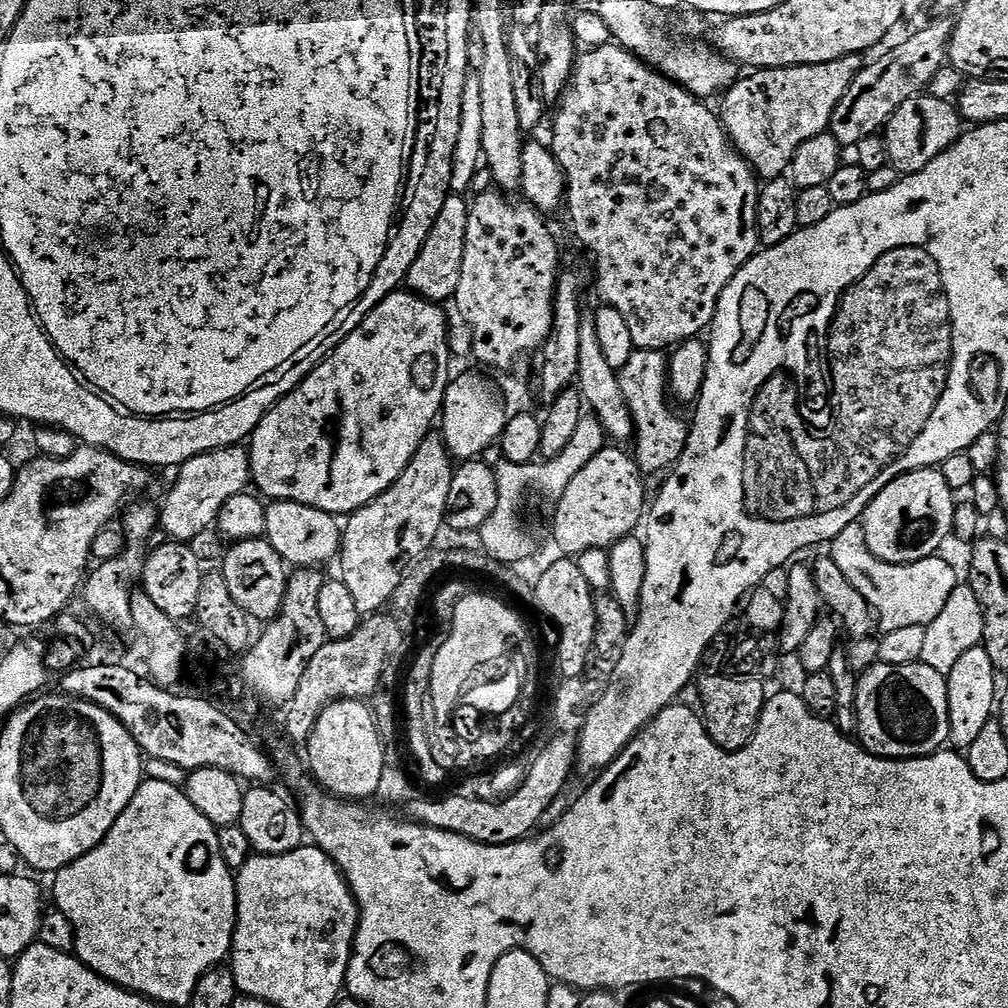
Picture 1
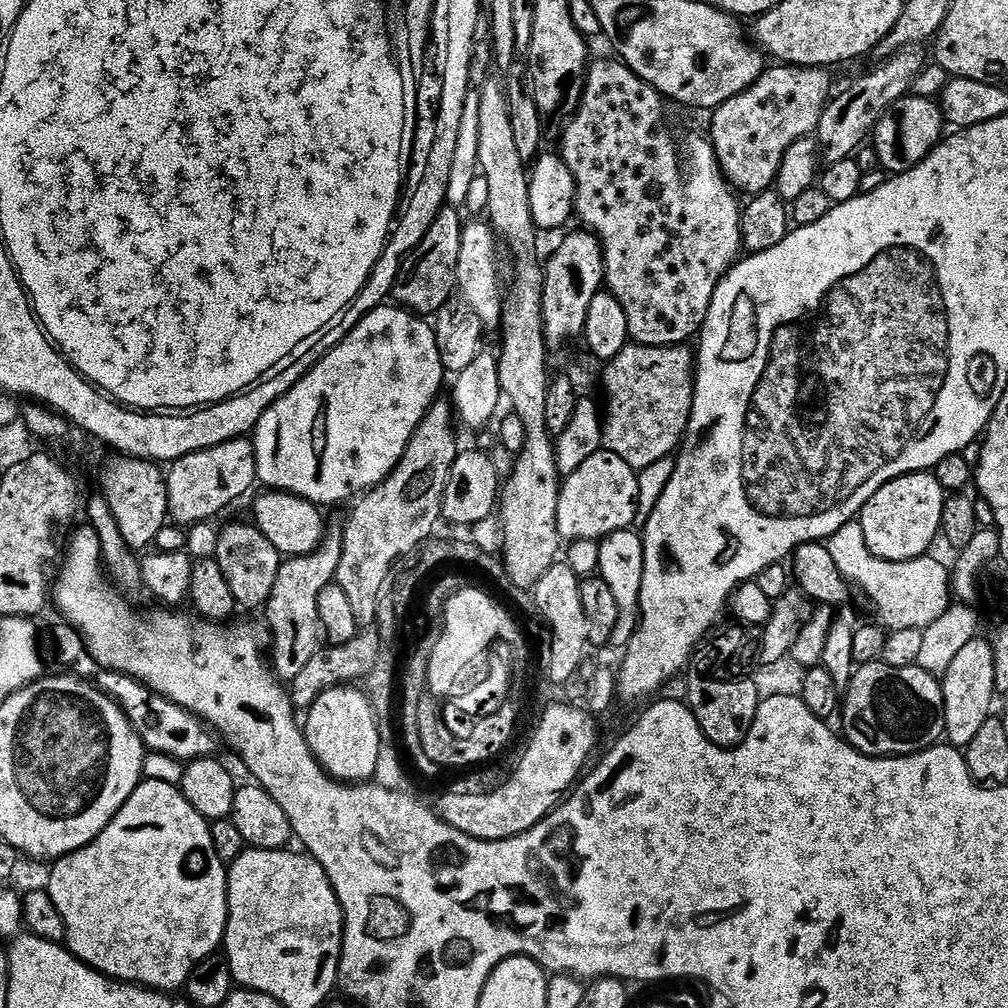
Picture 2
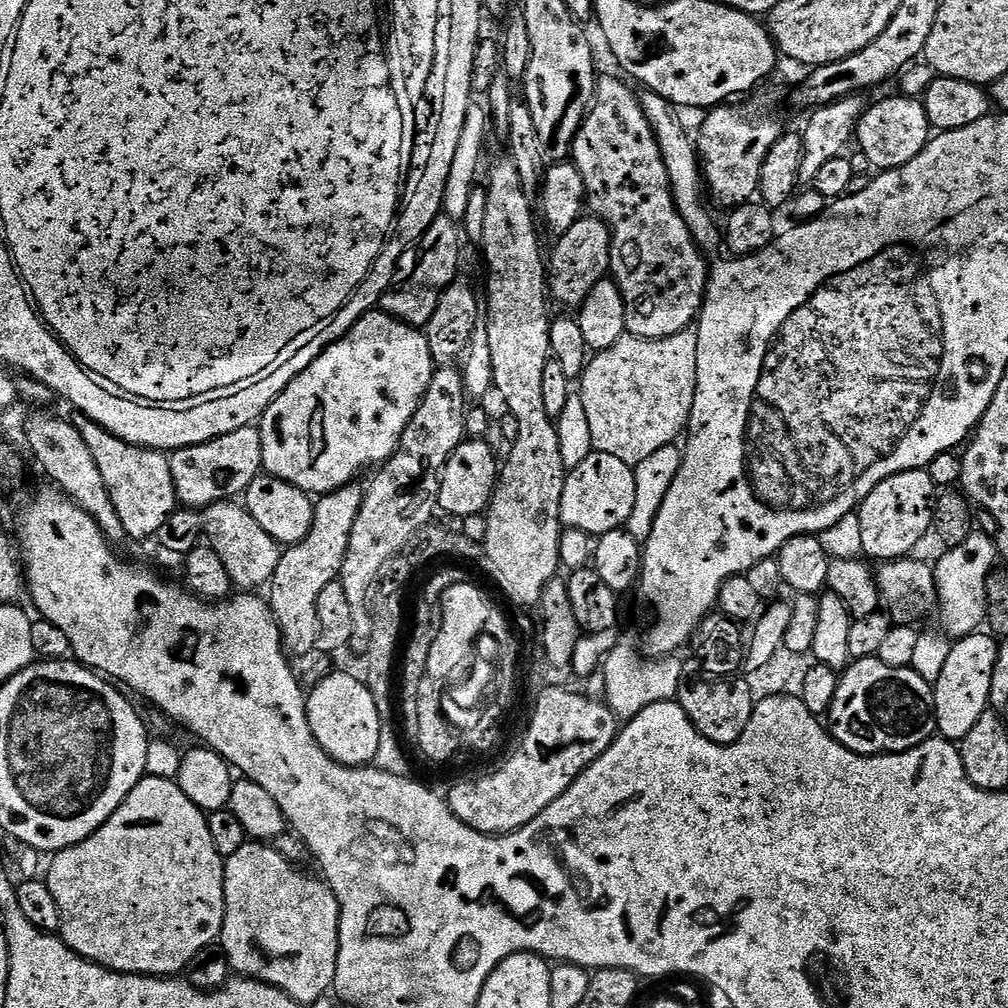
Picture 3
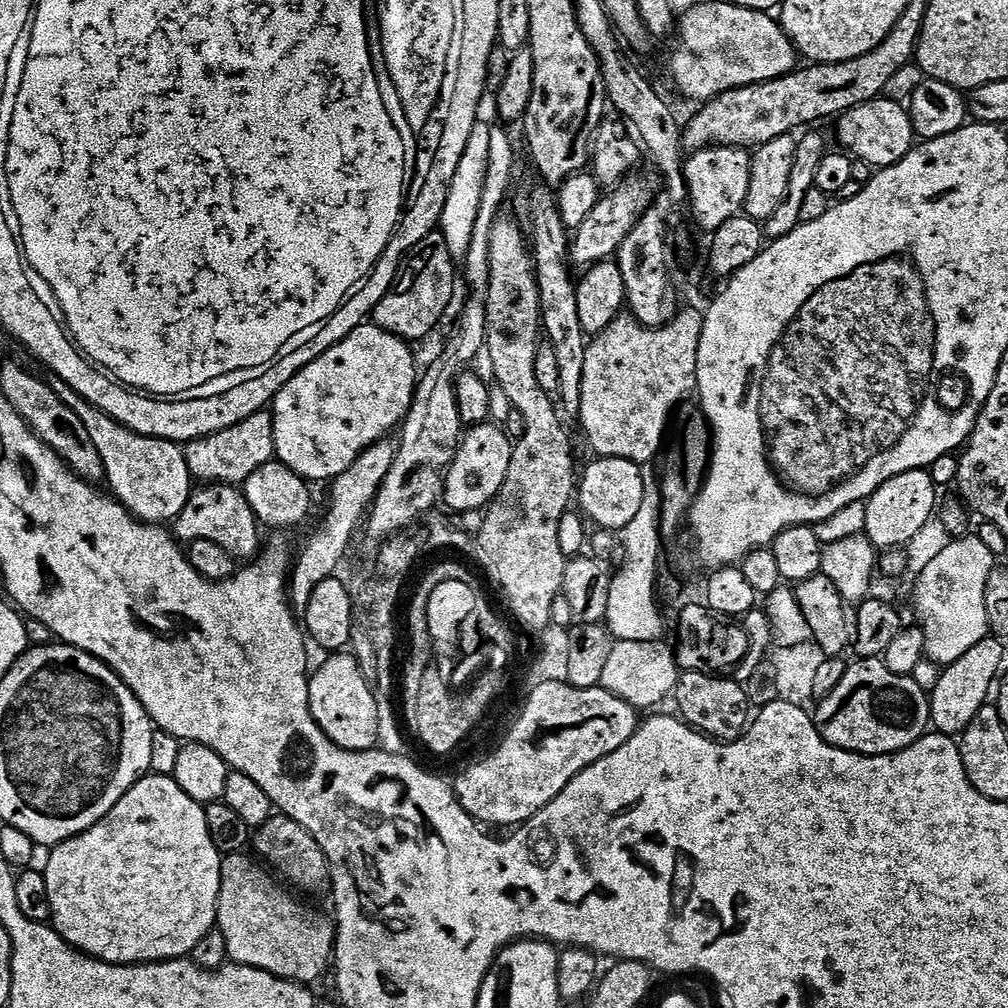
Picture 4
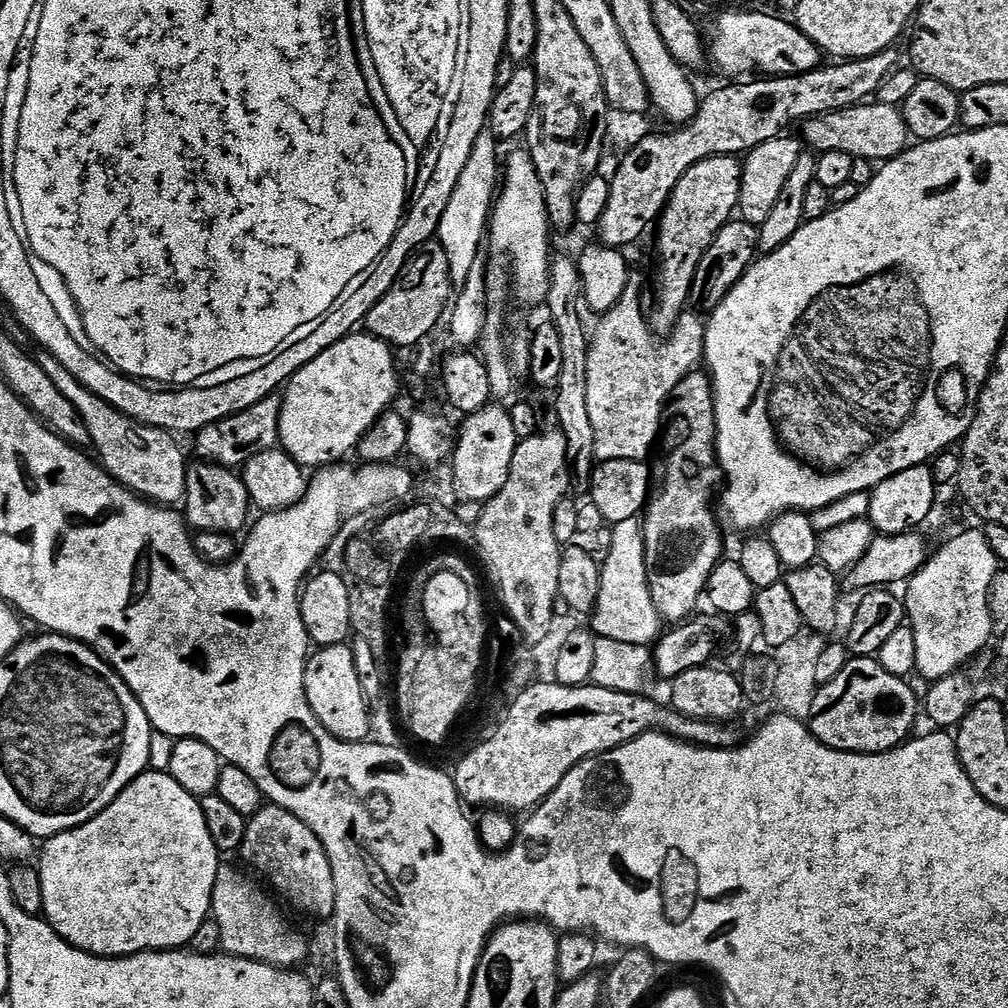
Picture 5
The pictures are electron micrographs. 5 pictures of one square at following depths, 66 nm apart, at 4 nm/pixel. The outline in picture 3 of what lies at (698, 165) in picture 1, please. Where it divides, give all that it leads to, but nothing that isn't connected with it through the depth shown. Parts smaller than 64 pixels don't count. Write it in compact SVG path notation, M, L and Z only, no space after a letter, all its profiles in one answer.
M601 75L599 79L597 79L596 99L592 109L588 112L588 117L584 119L582 126L578 130L578 134L574 138L570 160L582 174L587 207L591 209L595 215L599 216L601 220L605 220L608 227L612 230L612 267L610 269L610 276L611 279L615 280L618 290L622 294L622 302L624 303L624 327L626 332L642 339L660 340L670 338L671 335L678 334L679 331L686 331L693 327L694 321L700 315L702 297L704 293L708 291L710 264L704 261L707 260L705 253L700 251L700 247L692 237L682 214L679 209L676 208L676 203L672 197L670 178L666 170L666 162L662 158L662 150L658 146L654 130L646 118L643 106L640 104L640 96L637 95L637 93L632 93L633 85L631 83L625 82L619 75L616 76Z

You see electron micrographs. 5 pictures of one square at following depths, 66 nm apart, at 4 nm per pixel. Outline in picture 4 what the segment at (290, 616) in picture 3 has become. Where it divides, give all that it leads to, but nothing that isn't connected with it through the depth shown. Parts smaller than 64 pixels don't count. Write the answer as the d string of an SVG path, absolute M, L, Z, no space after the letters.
M392 438L379 440L376 444L371 444L370 447L359 456L356 461L341 476L336 477L331 481L332 497L328 500L328 509L324 512L324 521L317 526L312 532L312 537L305 542L300 548L300 553L295 553L294 563L290 568L288 577L288 595L293 609L303 610L310 602L310 594L314 594L314 589L320 583L333 579L337 575L336 567L344 560L344 555L348 552L348 547L352 544L352 535L356 532L356 527L361 527L362 521L365 519L366 513L372 506L373 500L376 497L376 492L380 488L385 476L390 472L392 464L394 464L397 441Z

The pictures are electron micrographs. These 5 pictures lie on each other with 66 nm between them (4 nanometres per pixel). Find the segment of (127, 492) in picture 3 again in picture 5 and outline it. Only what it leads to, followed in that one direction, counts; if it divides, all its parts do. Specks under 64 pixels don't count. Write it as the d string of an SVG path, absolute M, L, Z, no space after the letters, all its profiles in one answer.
M40 350L35 353L36 364L46 370L50 382L62 390L62 398L70 398L74 410L82 418L86 430L92 439L91 447L96 448L95 455L104 471L123 484L130 492L164 506L176 506L184 499L188 464L184 452L178 445L172 444L173 437L162 428L152 428L149 424L140 424L134 418L124 416L116 408L111 408L106 401L98 398L58 358L49 352Z

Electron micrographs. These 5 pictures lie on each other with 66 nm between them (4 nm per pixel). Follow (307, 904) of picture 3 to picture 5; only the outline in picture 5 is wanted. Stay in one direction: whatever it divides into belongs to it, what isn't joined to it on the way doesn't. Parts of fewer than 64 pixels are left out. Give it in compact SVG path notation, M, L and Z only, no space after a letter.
M224 862L214 878L210 916L218 922L218 930L222 930L221 949L230 956L273 964L275 968L295 969L308 956L307 942L284 921L281 905L247 871L244 872Z

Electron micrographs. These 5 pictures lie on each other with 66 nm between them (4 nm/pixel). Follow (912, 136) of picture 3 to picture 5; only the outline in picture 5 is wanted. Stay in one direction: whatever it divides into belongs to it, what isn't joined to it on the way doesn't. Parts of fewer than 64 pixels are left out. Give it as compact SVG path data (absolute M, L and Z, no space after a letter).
M865 102L853 108L843 108L837 112L827 112L825 116L812 116L803 121L804 136L802 140L808 144L813 153L819 154L830 150L842 150L842 154L850 154L856 160L869 162L887 162L900 155L910 144L910 133L904 113L895 104Z

